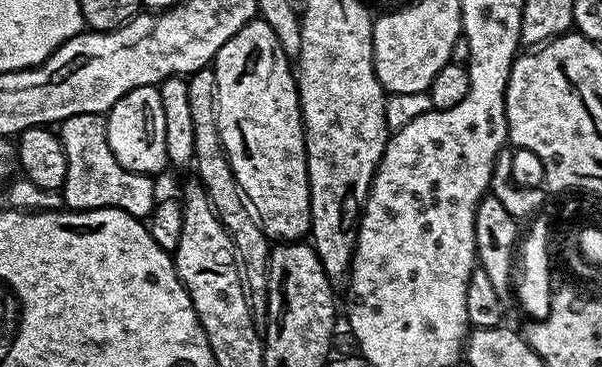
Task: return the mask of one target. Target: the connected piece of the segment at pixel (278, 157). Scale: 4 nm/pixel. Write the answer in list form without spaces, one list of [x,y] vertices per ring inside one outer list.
[[[252,20],[246,22],[239,31],[233,35],[227,43],[216,52],[213,59],[213,69],[217,76],[217,124],[223,151],[227,154],[229,164],[233,168],[233,176],[237,184],[242,188],[247,201],[251,203],[251,209],[259,217],[261,228],[267,233],[268,239],[279,242],[294,242],[308,237],[311,229],[311,189],[309,188],[309,176],[307,175],[307,141],[303,135],[303,111],[299,109],[299,88],[296,75],[293,73],[292,63],[282,51],[278,43],[277,35],[273,28],[265,21]]]

